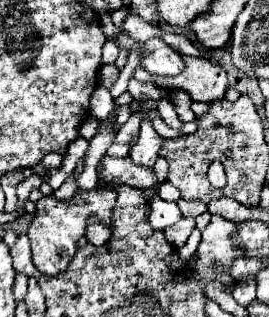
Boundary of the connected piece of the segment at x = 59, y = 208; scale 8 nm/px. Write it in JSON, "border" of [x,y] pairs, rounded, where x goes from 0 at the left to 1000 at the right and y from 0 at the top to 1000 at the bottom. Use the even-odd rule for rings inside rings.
{"border":[[[349,593],[349,599],[290,599],[268,631],[230,637],[193,618],[156,618],[134,637],[134,681],[104,713],[104,751],[119,763],[119,826],[126,839],[178,871],[208,871],[245,852],[283,795],[283,763],[320,732],[320,688],[357,675],[379,707],[409,707],[409,662],[424,656],[424,599],[409,593]]]}

